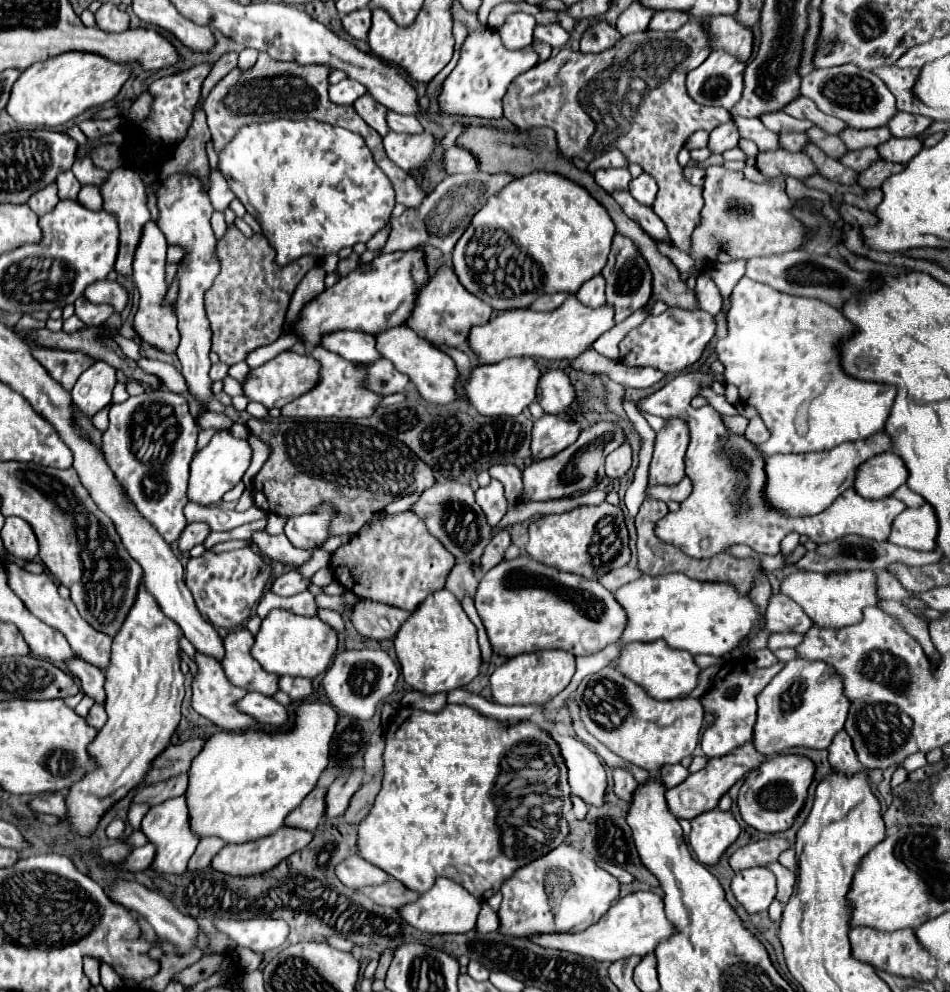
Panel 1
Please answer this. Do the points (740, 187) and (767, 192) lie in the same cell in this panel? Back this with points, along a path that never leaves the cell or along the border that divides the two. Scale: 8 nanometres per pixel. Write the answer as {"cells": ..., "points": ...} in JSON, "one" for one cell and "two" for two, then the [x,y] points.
{"cells":"one","points":[[754,195]]}

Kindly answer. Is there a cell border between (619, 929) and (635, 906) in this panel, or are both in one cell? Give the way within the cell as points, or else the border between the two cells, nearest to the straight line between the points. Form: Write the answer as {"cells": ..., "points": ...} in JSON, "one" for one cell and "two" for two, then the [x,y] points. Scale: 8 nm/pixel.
{"cells":"one","points":[[627,918]]}

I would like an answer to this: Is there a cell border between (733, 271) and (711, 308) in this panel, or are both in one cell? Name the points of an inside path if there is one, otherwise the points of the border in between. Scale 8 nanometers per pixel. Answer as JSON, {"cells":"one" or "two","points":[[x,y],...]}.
{"cells":"two","points":[[703,271],[711,276],[711,279],[714,281],[714,284],[718,287],[718,292],[720,292],[722,297],[722,302]]}

